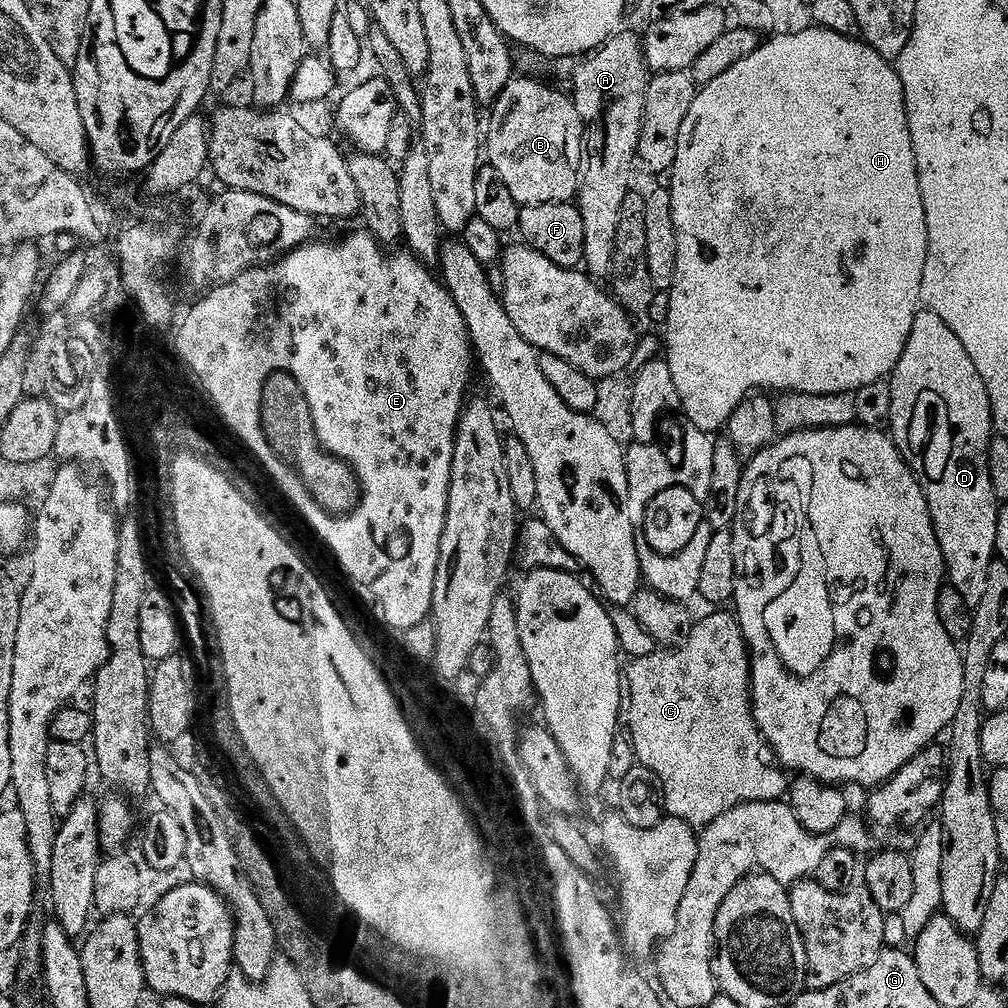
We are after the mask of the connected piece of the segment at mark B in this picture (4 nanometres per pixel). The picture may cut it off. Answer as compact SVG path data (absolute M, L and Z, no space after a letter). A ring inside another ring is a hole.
M513 78L502 94L491 105L492 117L486 120L486 160L498 174L502 174L510 194L521 206L539 204L567 204L577 199L584 167L586 145L584 123L576 109L576 101L567 91L559 92L536 80Z

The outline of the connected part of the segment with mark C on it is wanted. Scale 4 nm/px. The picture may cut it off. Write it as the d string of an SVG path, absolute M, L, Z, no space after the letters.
M712 610L709 616L704 616L692 625L692 633L685 644L671 650L657 650L646 658L638 658L629 663L626 668L626 720L628 716L627 735L636 751L636 759L643 767L654 770L664 787L664 807L669 817L686 822L692 828L703 830L714 818L722 818L726 810L734 810L739 804L750 802L766 802L767 800L784 800L789 795L790 776L779 763L774 762L772 749L764 743L760 728L752 713L752 662L750 649L744 643L744 635L740 633L740 623L735 615L728 610Z

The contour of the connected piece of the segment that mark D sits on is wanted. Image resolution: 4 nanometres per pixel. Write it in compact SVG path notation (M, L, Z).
M927 310L916 313L902 358L898 358L890 375L890 395L894 398L890 406L890 435L926 494L936 537L944 555L947 583L958 590L958 594L966 598L968 607L974 610L986 594L986 574L990 574L990 566L997 559L1001 505L990 482L988 465L988 451L994 439L992 403L990 394L986 394L986 382L982 382L982 374L978 374L978 366L974 366L970 354L966 354L966 346L958 342L954 330L950 330L938 314Z

